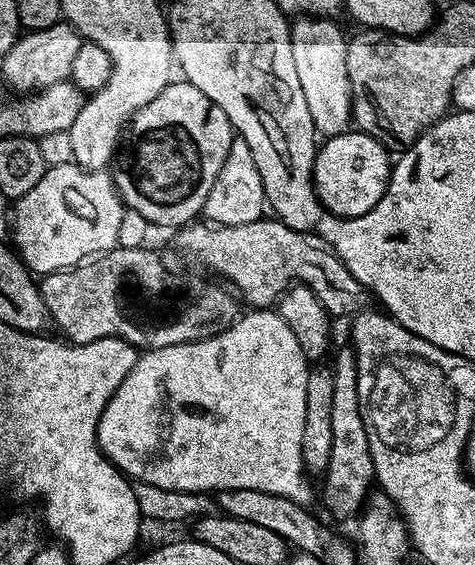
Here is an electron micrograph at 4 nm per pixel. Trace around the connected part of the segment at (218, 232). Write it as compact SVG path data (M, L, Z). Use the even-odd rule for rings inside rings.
M262 217L247 225L226 227L208 221L194 221L180 228L176 235L178 249L191 262L198 263L202 272L222 275L217 277L236 288L240 298L250 303L250 308L272 308L294 285L309 287L333 317L352 317L358 311L366 310L368 303L365 302L370 302L371 296L365 286L355 281L338 255L324 246L316 247L312 238L291 229L276 217Z

